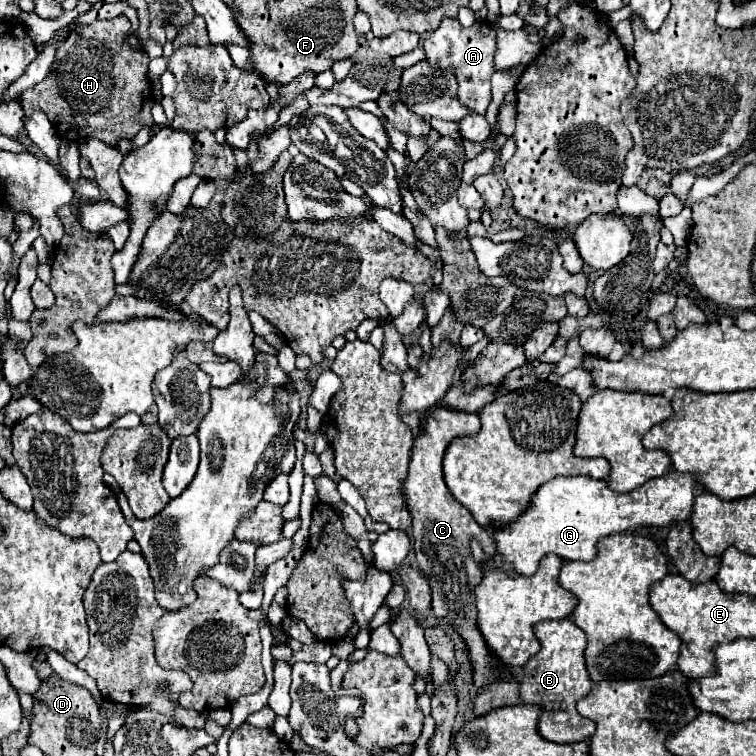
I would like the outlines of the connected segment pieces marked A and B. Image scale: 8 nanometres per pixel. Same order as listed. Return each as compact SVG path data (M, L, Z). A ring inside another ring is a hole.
M446 18L438 30L430 32L424 40L426 60L434 68L454 68L458 80L458 98L464 106L474 110L476 114L484 114L490 100L490 76L494 72L494 50L496 50L496 32L488 24L476 24L464 28L458 20Z
M570 618L564 620L544 620L534 626L534 634L538 636L540 650L524 664L524 678L520 682L520 698L526 704L538 704L542 708L538 732L542 738L566 744L566 742L582 742L596 730L596 724L588 718L582 718L576 712L576 702L584 698L590 688L592 680L584 666L584 648L586 648L586 634ZM544 714L550 722L544 722Z

